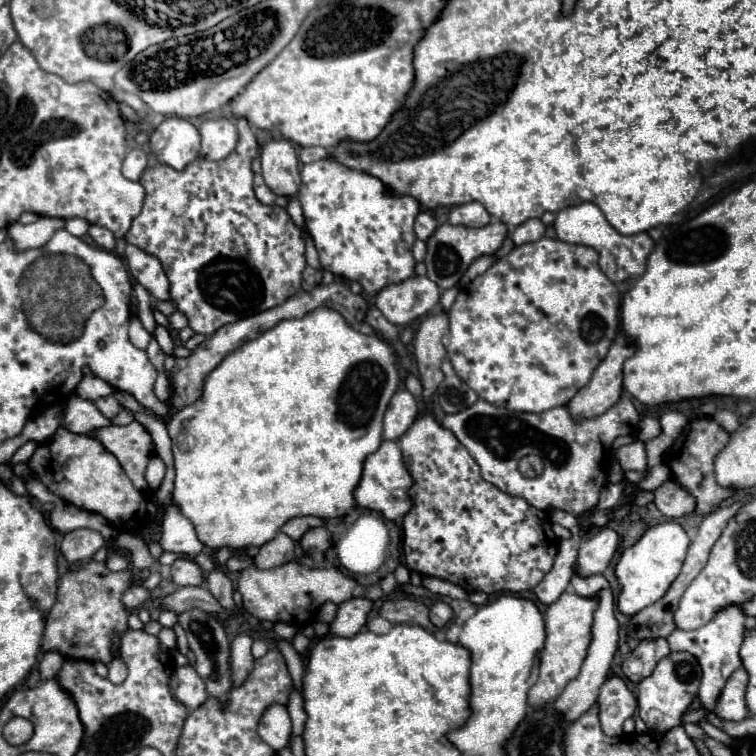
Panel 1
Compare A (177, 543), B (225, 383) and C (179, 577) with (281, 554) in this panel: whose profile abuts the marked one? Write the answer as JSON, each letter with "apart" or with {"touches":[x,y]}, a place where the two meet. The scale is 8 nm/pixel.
{"A":"apart","B":{"touches":[271,539]},"C":"apart"}

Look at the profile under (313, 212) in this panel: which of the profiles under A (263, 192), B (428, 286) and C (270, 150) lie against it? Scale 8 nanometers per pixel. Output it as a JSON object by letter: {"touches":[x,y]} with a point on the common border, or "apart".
{"A":"apart","B":{"touches":[391,284]},"C":{"touches":[300,179]}}

